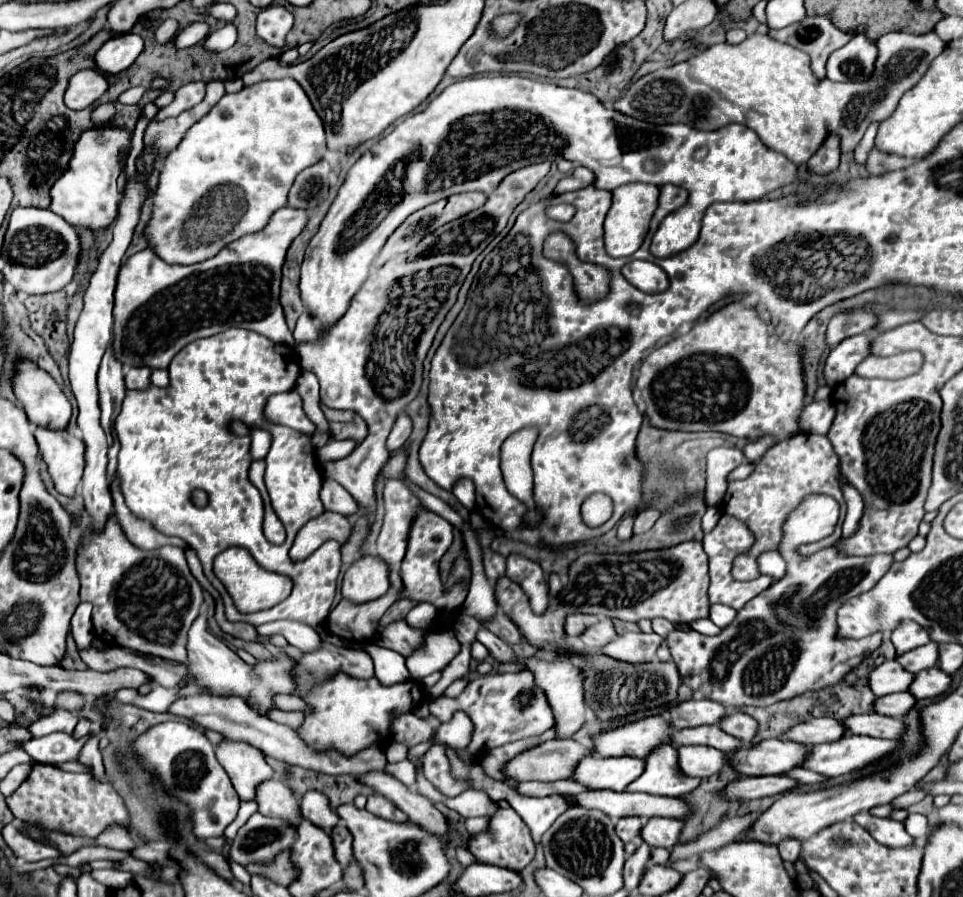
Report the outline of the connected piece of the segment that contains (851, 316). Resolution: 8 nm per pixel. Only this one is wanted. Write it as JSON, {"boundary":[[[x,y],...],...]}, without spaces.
{"boundary":[[[867,311],[839,313],[839,315],[835,315],[835,319],[829,321],[829,327],[825,333],[825,343],[829,347],[833,347],[847,337],[867,333],[875,325],[875,321],[877,321],[877,317],[873,313],[867,313]]]}

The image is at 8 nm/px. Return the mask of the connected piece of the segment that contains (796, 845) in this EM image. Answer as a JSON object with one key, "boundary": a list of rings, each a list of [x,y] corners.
{"boundary":[[[789,837],[789,839],[781,839],[779,843],[779,853],[781,853],[781,859],[783,861],[797,861],[799,853],[801,853],[801,841]]]}

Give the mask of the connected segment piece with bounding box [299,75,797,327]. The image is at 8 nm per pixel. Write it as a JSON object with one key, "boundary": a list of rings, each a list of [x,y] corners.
{"boundary":[[[485,75],[481,79],[467,77],[449,85],[421,113],[405,117],[349,169],[301,263],[299,287],[307,311],[321,321],[321,327],[333,325],[347,311],[351,297],[367,279],[369,267],[385,245],[385,239],[389,239],[389,235],[393,235],[393,231],[413,211],[455,193],[483,191],[489,195],[497,189],[505,175],[533,163],[555,161],[557,149],[559,159],[591,169],[597,175],[597,187],[607,191],[633,181],[653,185],[673,183],[687,189],[687,204],[666,216],[653,235],[651,253],[655,257],[669,257],[685,247],[691,247],[693,241],[697,241],[701,219],[709,205],[717,201],[753,201],[797,183],[797,165],[785,159],[785,155],[765,147],[759,135],[745,125],[729,123],[717,131],[701,131],[687,127],[685,123],[651,125],[627,117],[613,107],[605,107],[595,95],[579,89],[567,89],[517,75]]]}

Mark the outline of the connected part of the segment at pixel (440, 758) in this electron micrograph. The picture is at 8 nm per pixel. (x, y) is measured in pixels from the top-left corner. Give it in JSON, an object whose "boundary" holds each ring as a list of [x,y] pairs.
{"boundary":[[[439,745],[429,747],[429,751],[423,757],[423,767],[425,767],[425,777],[441,791],[445,797],[455,797],[463,793],[469,785],[463,781],[455,781],[449,771],[449,759],[445,757],[445,749]]]}

